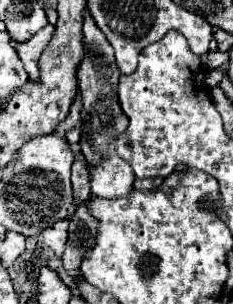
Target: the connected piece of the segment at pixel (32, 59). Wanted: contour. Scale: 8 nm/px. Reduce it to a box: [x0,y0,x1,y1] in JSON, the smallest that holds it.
[16,24,54,82]

